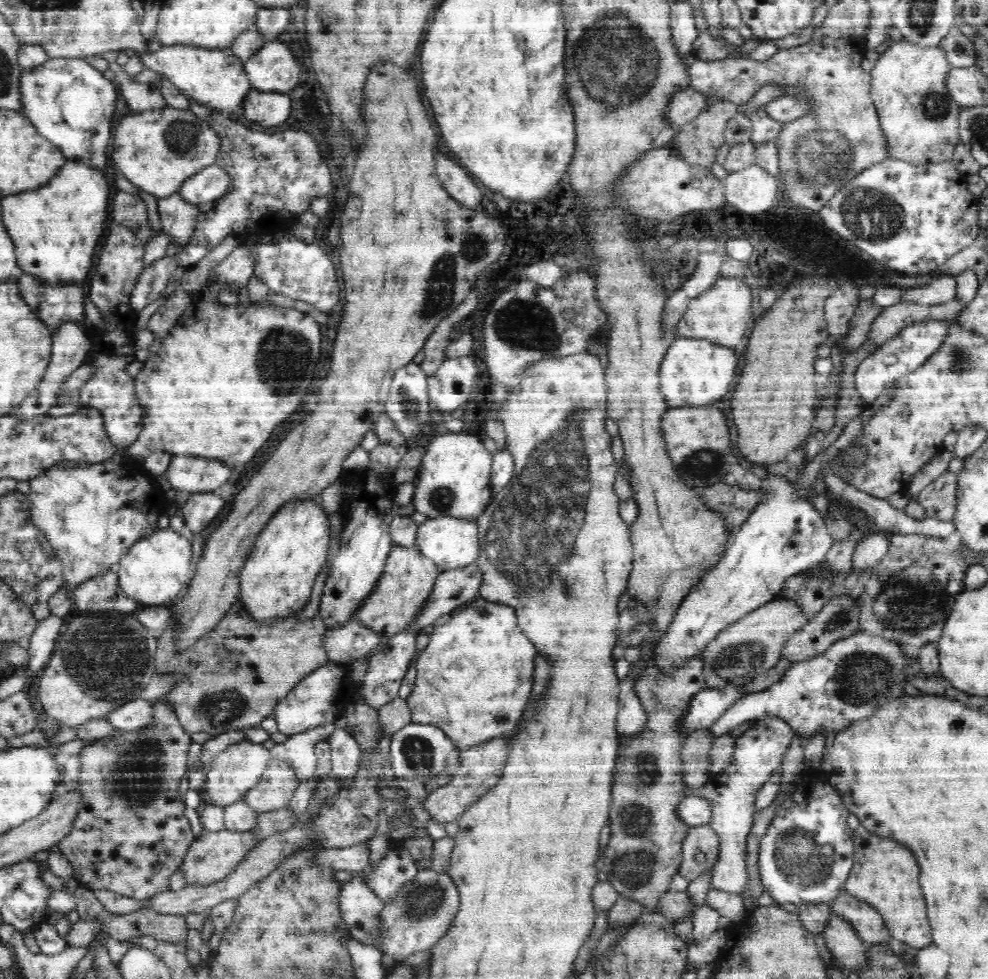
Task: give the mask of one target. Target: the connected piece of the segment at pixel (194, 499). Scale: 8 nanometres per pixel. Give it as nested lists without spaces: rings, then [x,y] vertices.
[[[189,494],[191,498],[179,510],[186,527],[192,534],[200,534],[224,510],[224,498],[216,494]]]

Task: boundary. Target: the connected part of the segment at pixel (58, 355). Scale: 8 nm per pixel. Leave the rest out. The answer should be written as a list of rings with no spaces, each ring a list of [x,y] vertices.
[[[71,322],[62,324],[61,329],[57,333],[52,333],[52,338],[51,361],[46,369],[43,381],[40,382],[34,392],[31,392],[29,397],[24,398],[20,406],[14,408],[8,415],[18,419],[31,419],[38,415],[47,415],[48,410],[52,406],[56,406],[65,400],[65,395],[62,393],[64,380],[84,364],[86,354],[88,354],[88,351],[93,346],[93,338],[89,334],[89,331],[82,330],[81,326],[71,324]]]

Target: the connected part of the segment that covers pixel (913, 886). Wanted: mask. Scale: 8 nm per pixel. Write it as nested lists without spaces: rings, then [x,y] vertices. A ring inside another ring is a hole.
[[[860,825],[853,831],[855,861],[844,889],[873,906],[884,919],[891,936],[913,949],[926,949],[933,944],[933,929],[927,917],[927,904],[918,878],[920,868],[912,852],[896,842],[868,832]]]

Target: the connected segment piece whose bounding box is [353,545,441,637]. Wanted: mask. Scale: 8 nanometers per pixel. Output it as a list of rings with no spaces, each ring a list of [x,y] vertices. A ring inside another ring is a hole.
[[[393,545],[386,558],[385,574],[378,580],[374,594],[364,602],[361,610],[356,610],[354,619],[381,636],[391,637],[409,630],[410,624],[421,613],[426,602],[430,602],[436,576],[441,573],[435,562],[423,556],[415,548]]]

